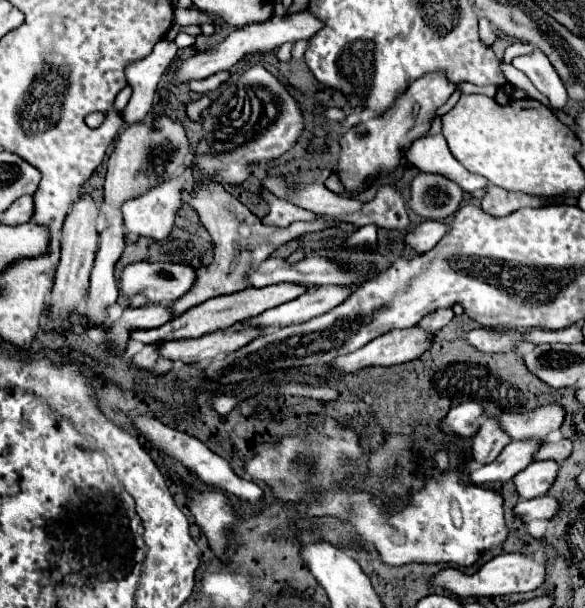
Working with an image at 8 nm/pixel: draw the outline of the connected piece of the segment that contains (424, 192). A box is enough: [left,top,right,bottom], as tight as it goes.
[408,172,464,220]

